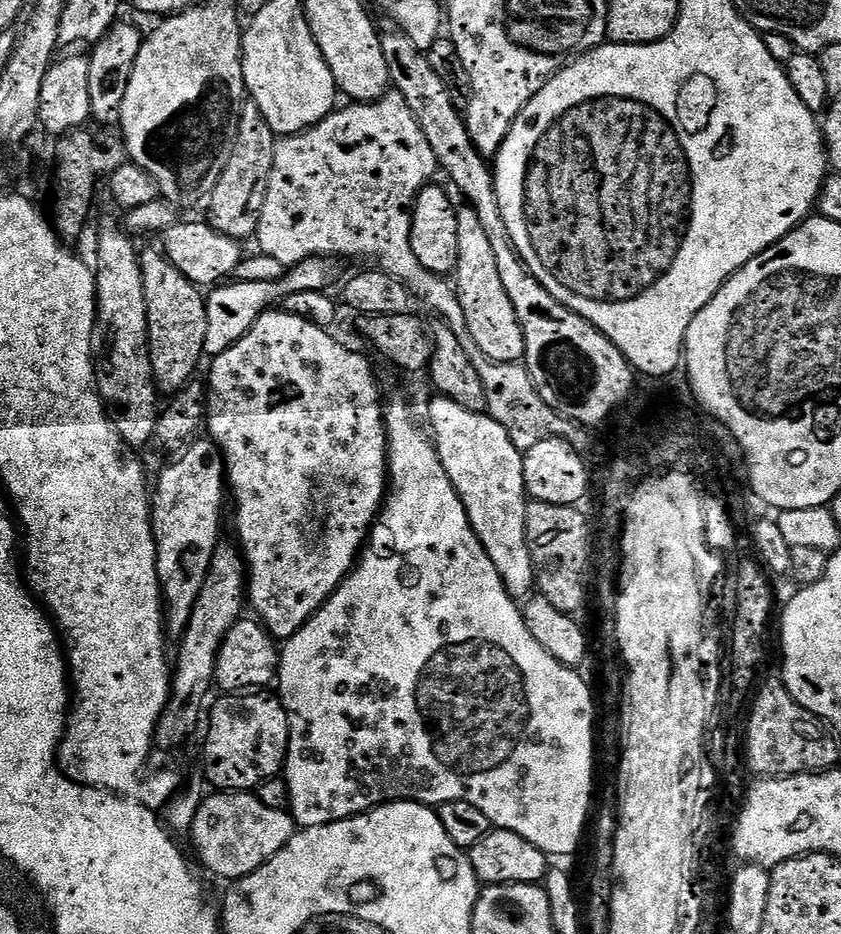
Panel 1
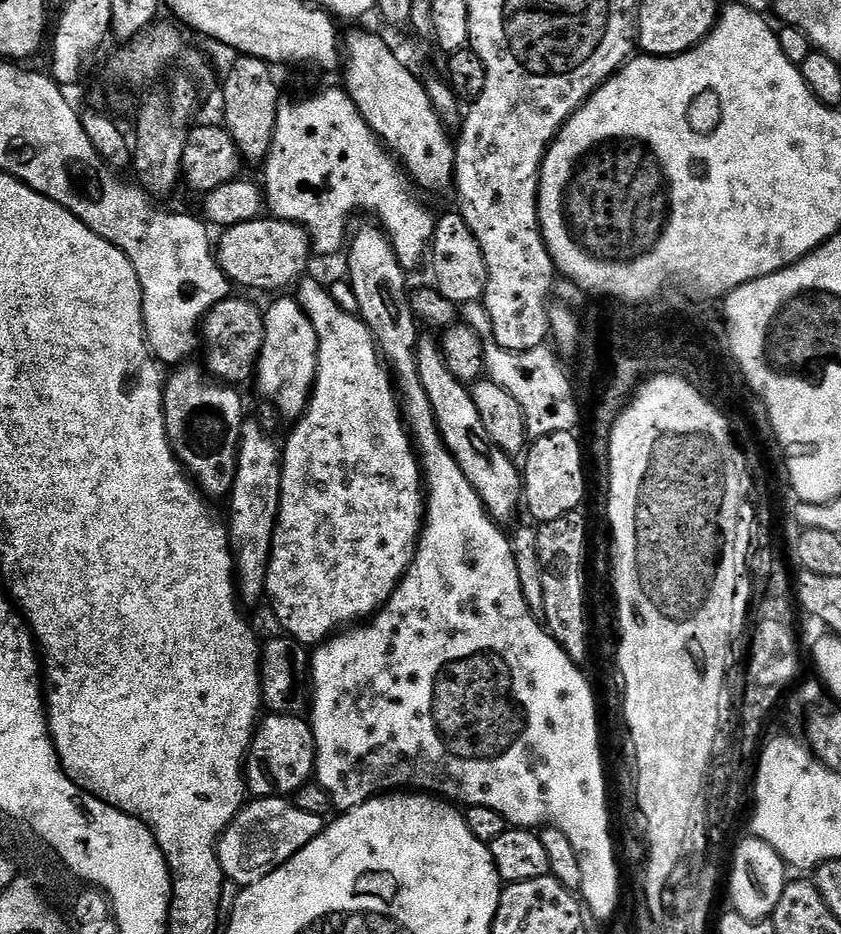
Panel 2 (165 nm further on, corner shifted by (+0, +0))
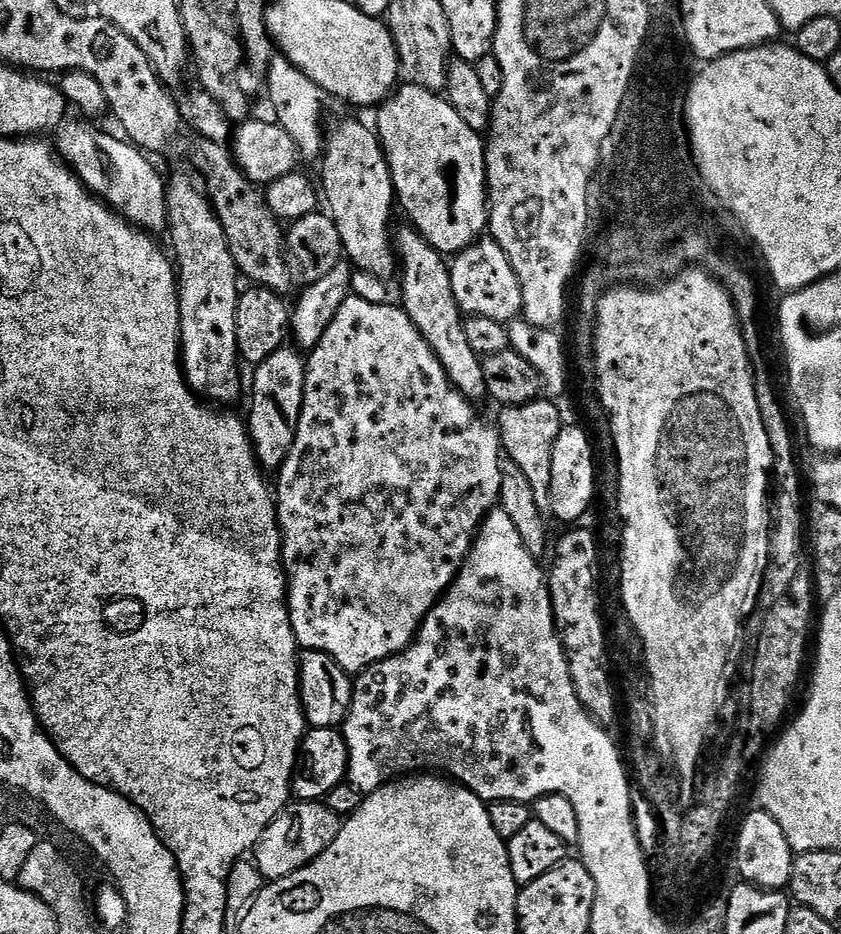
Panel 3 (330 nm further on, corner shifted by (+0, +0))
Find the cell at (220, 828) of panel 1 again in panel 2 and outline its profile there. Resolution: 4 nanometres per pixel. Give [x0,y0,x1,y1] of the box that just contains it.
[216,797,325,888]

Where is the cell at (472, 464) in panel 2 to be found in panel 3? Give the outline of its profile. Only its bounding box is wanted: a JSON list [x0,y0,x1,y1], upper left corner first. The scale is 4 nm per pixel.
[394,226,485,402]

